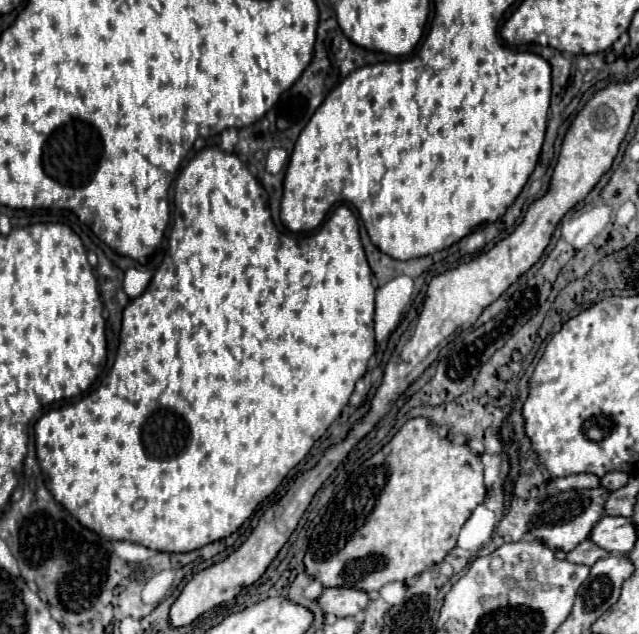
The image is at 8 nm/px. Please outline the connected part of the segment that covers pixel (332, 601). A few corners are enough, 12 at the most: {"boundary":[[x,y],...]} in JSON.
{"boundary":[[325,588],[325,616],[355,616],[369,596],[355,588]]}

